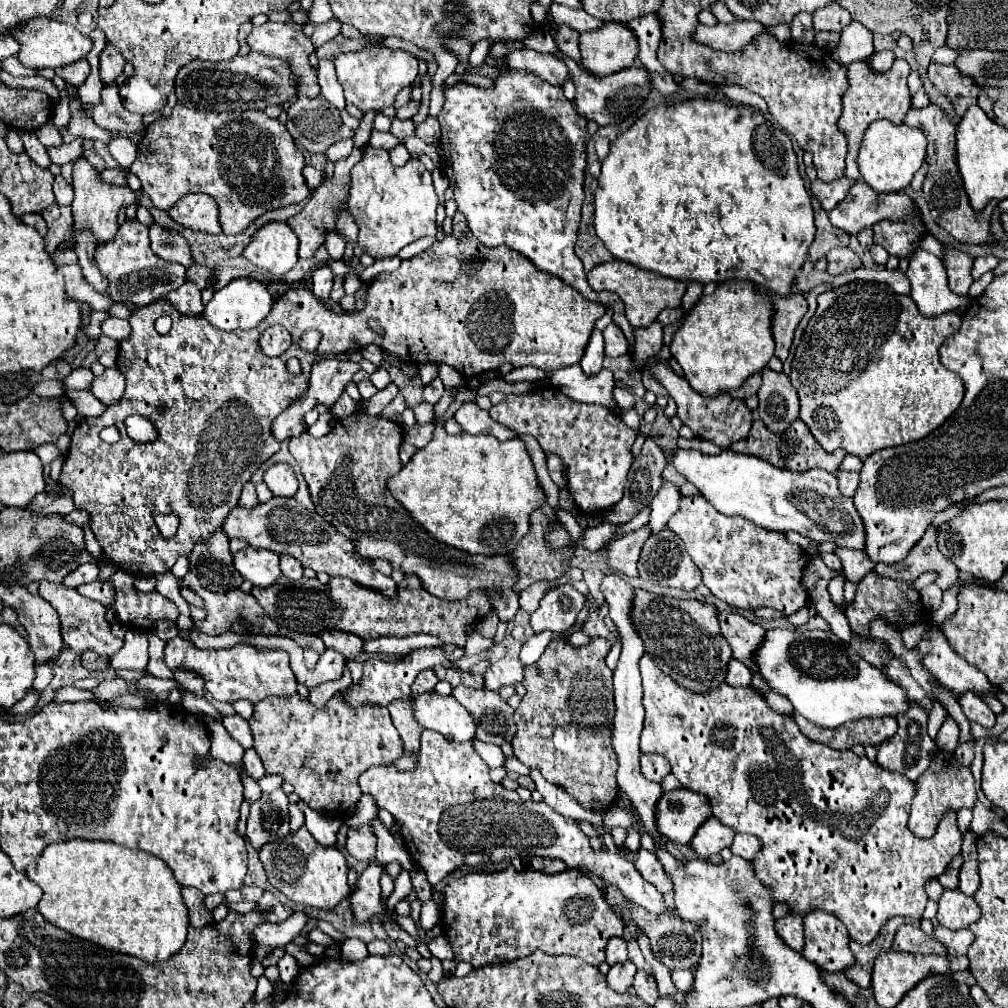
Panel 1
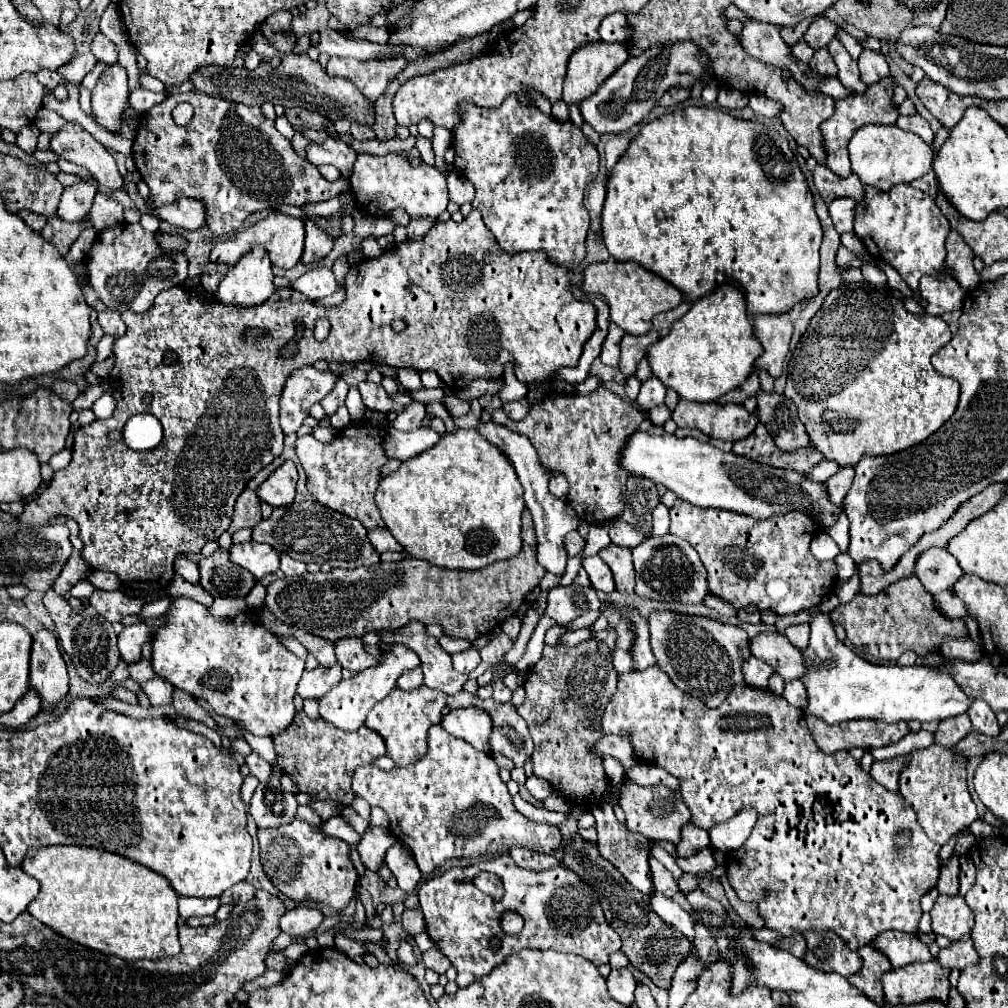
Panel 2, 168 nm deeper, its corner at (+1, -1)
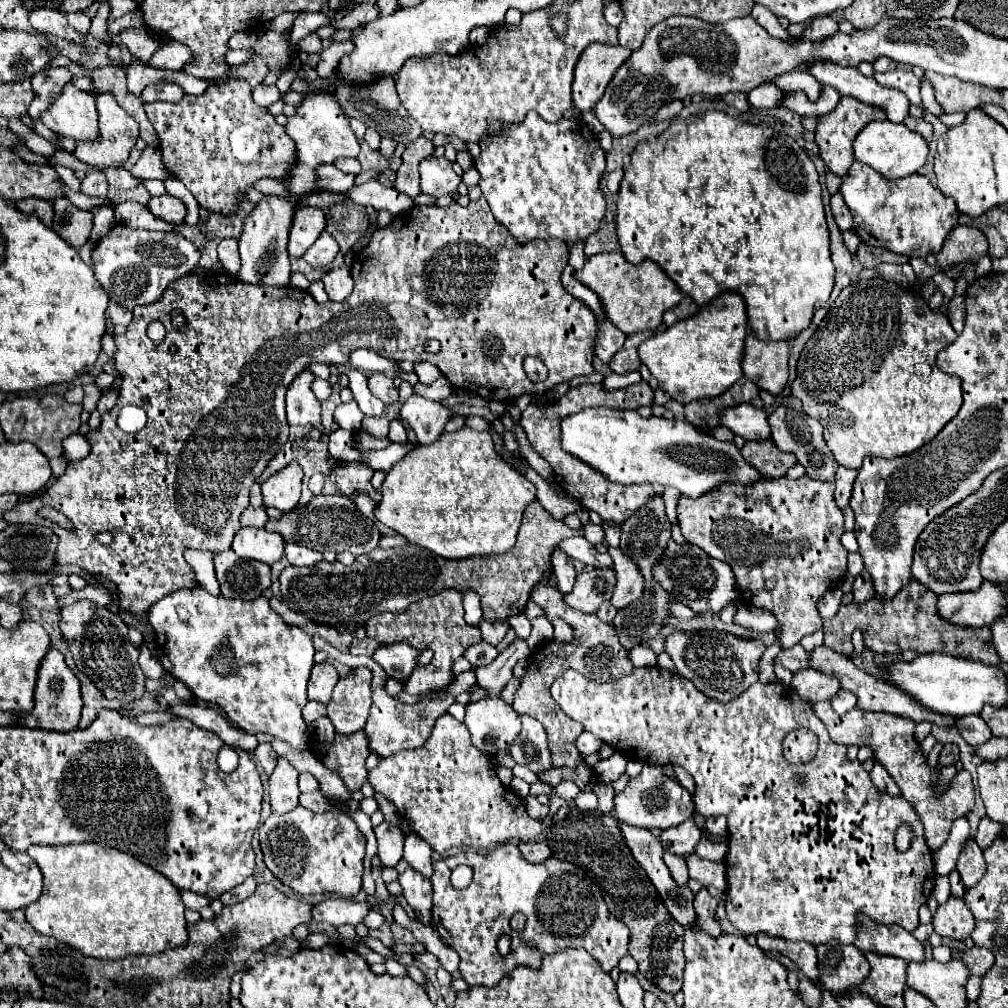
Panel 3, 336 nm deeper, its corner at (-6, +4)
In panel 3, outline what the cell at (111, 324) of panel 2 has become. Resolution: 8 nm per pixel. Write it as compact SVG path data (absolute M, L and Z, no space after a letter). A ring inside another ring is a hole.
M114 303L108 305L106 315L108 315L108 319L110 319L114 325L124 325L124 327L126 327L126 325L132 321L132 313L126 311L126 309L122 309L120 305L114 305Z

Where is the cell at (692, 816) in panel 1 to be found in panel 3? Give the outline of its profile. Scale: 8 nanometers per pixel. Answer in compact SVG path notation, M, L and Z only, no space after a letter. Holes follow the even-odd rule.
M644 765L642 773L634 779L630 779L628 787L616 795L614 799L614 817L618 821L624 821L634 827L642 829L670 829L674 825L680 825L688 817L694 815L694 803L692 795L672 777L666 777L656 765Z

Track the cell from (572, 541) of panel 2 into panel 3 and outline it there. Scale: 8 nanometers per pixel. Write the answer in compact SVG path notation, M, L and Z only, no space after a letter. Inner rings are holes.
M532 501L524 509L522 525L518 531L516 547L500 557L468 557L460 561L442 559L416 545L374 549L368 555L360 555L356 563L344 567L342 563L320 563L316 567L300 569L286 567L280 573L282 601L298 615L312 619L318 625L328 625L340 633L354 633L356 627L364 625L376 613L402 613L414 601L436 595L444 589L466 591L472 589L480 597L484 621L506 621L520 613L522 597L524 609L530 599L530 591L540 583L542 575L552 567L550 553L560 541L570 537L582 537L584 529L570 529L564 521L554 519L540 501Z

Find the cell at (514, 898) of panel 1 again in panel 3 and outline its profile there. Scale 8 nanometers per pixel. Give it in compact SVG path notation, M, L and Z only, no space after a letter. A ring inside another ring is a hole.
M514 843L502 845L488 855L480 853L460 853L456 857L448 857L442 861L434 861L434 875L430 877L434 885L434 901L432 901L432 927L440 935L440 939L452 947L460 955L460 973L468 985L496 985L504 975L508 975L516 965L540 967L540 961L546 953L556 953L566 947L584 947L592 957L600 961L600 965L610 971L618 965L618 961L628 953L628 927L612 917L608 911L600 889L572 863L550 857L544 863L528 863L524 861L520 849ZM456 865L470 865L474 869L474 879L466 889L454 889L450 885L450 873ZM520 911L526 915L524 931L518 933L510 929L510 917ZM498 935L512 935L512 945L508 955L500 955L496 949Z

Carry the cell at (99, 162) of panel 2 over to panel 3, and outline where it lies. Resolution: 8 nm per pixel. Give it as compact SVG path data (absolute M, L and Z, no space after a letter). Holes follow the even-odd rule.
M72 83L64 87L56 103L50 105L40 119L60 137L70 137L74 141L96 141L100 137L94 95L76 89Z

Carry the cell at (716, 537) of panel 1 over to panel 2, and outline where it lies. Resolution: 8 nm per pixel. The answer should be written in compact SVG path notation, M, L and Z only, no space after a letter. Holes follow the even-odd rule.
M679 498L669 512L671 534L685 538L699 552L709 574L711 594L733 604L737 610L757 606L761 612L773 610L779 616L793 616L821 604L835 586L835 562L819 562L809 550L817 524L805 512L789 512L757 522L731 510L697 508Z

